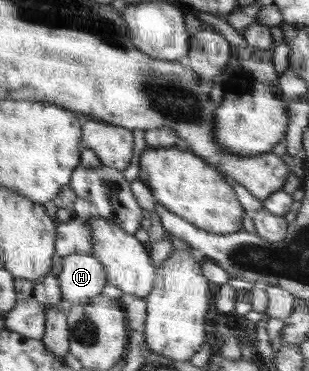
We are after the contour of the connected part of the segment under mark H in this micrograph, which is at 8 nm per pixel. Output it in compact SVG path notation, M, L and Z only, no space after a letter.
M71 254L61 258L61 272L58 273L58 283L61 298L68 307L89 305L93 298L97 298L101 289L105 288L105 270L97 257L89 254Z

